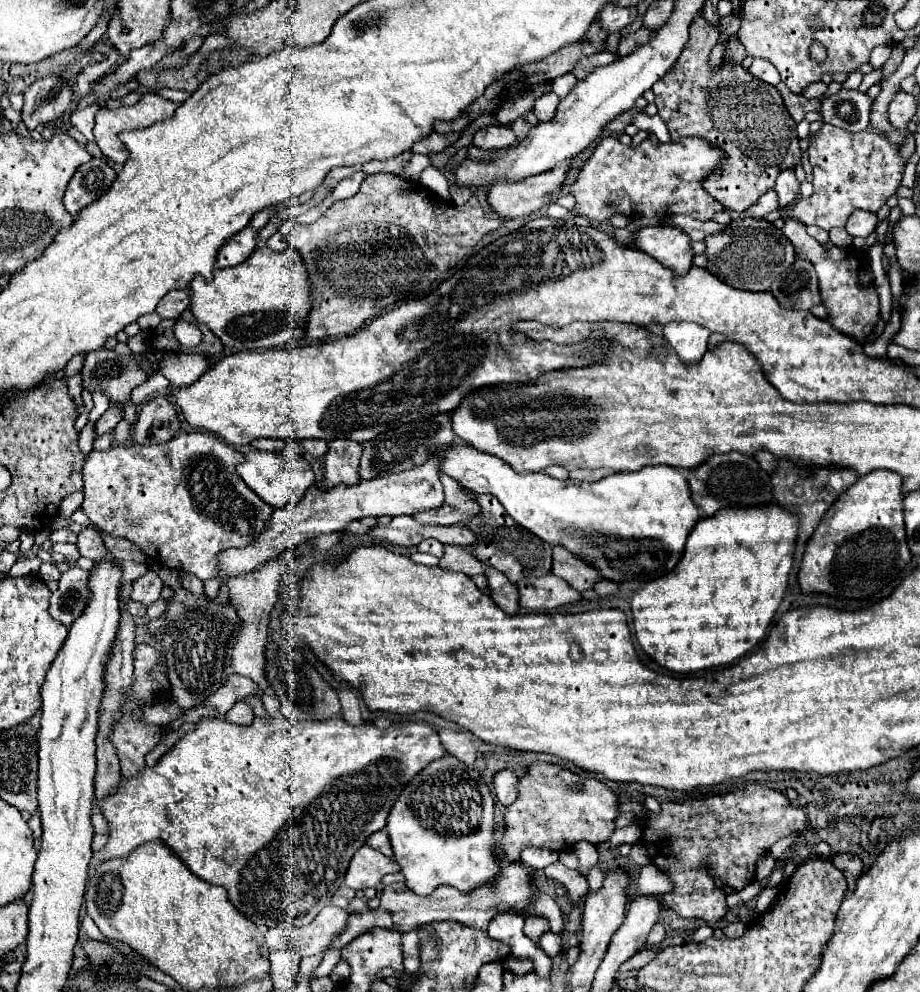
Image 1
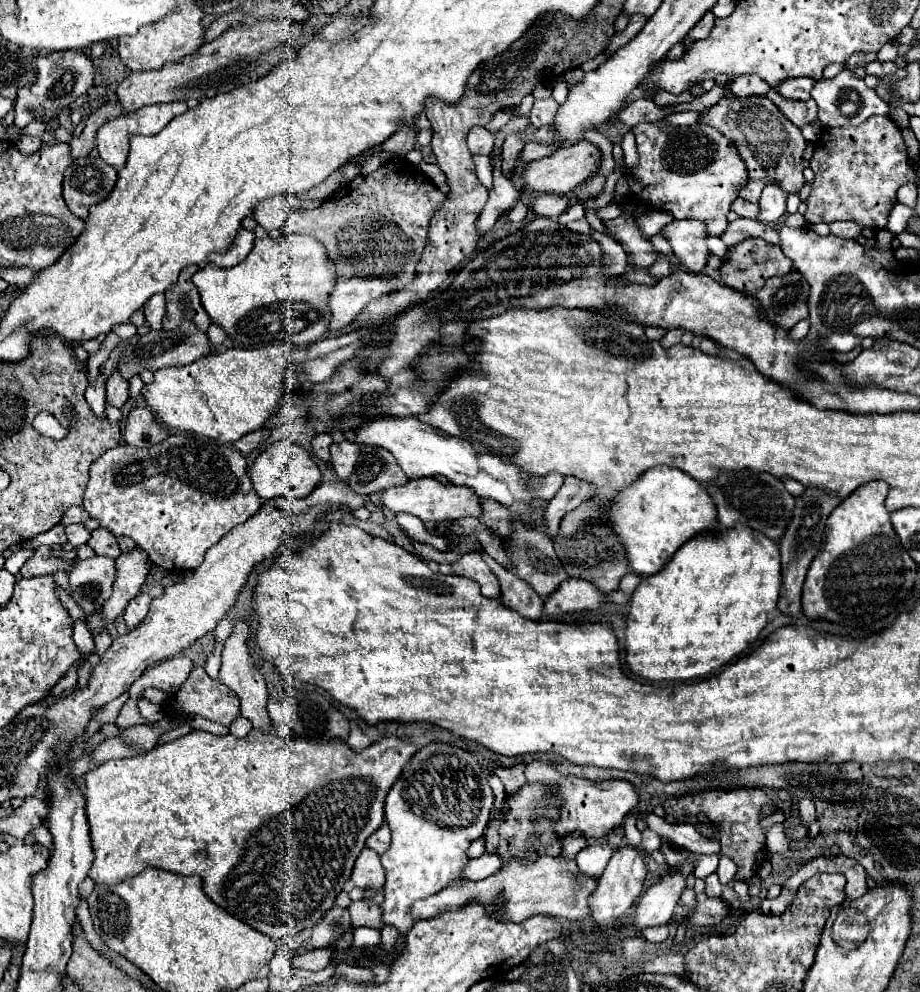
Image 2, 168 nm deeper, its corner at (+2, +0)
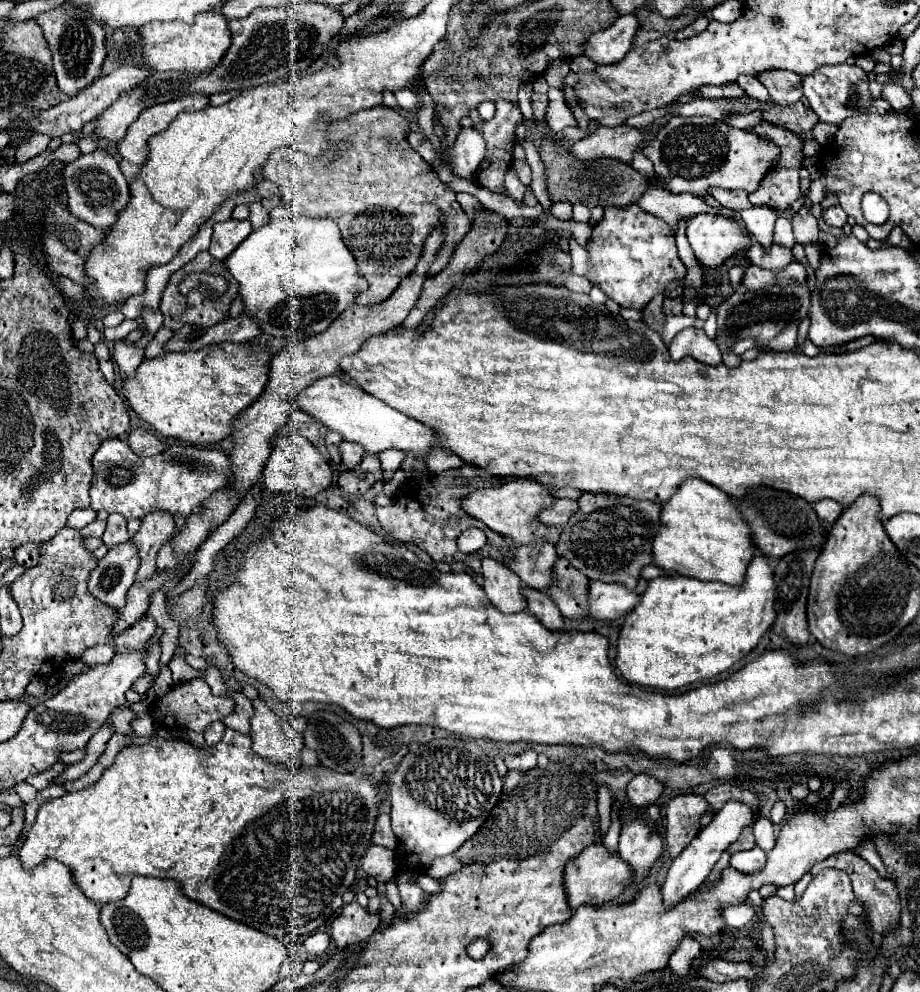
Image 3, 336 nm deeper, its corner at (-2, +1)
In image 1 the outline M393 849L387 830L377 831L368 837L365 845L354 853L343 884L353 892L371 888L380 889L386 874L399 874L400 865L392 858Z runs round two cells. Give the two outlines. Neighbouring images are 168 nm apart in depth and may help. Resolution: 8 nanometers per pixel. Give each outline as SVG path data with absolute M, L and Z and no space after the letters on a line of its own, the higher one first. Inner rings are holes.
M387 830L377 831L376 833L373 833L373 835L370 835L370 837L368 837L368 840L366 840L365 844L369 845L369 847L377 849L386 857L392 858L393 856L393 849L390 844L390 839Z
M362 845L350 860L343 884L353 892L371 888L380 889L381 879L386 874L399 874L400 865L393 858L384 856L377 849Z

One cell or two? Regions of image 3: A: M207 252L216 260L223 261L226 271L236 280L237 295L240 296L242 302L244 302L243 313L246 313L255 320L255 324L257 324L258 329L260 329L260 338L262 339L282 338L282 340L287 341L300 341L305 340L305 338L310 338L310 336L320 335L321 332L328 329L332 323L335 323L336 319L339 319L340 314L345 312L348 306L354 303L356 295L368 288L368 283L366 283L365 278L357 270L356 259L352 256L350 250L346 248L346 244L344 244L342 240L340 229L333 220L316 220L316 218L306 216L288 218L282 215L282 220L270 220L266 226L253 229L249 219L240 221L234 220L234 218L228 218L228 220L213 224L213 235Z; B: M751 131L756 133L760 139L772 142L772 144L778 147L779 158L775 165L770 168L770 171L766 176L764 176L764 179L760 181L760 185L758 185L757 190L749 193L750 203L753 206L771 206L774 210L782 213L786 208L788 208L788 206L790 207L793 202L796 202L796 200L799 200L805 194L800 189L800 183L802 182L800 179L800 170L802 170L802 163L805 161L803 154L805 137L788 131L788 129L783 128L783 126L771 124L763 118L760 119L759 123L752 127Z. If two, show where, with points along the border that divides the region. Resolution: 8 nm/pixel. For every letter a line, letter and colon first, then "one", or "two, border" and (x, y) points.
A: two, border (253, 229), (239, 246), (223, 261)
B: one

